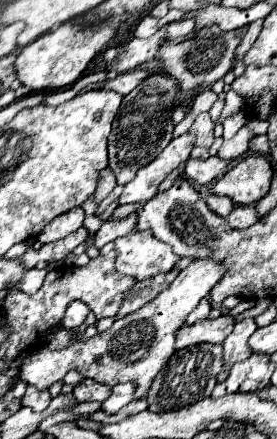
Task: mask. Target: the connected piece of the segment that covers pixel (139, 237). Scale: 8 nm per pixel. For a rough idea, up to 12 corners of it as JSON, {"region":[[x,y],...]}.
{"region":[[150,231],[118,237],[118,273],[168,273],[174,251]]}

